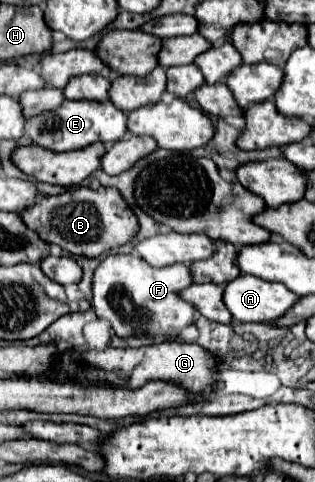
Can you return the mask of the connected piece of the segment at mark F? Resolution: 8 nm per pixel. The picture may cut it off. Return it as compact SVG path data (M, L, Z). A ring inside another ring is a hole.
M108 255L94 271L92 307L100 319L110 321L114 333L120 339L174 339L186 325L196 323L198 319L194 305L180 297L180 291L184 291L192 283L194 281L188 265L178 263L170 267L152 267L136 255ZM126 297L132 303L132 311L126 309Z

